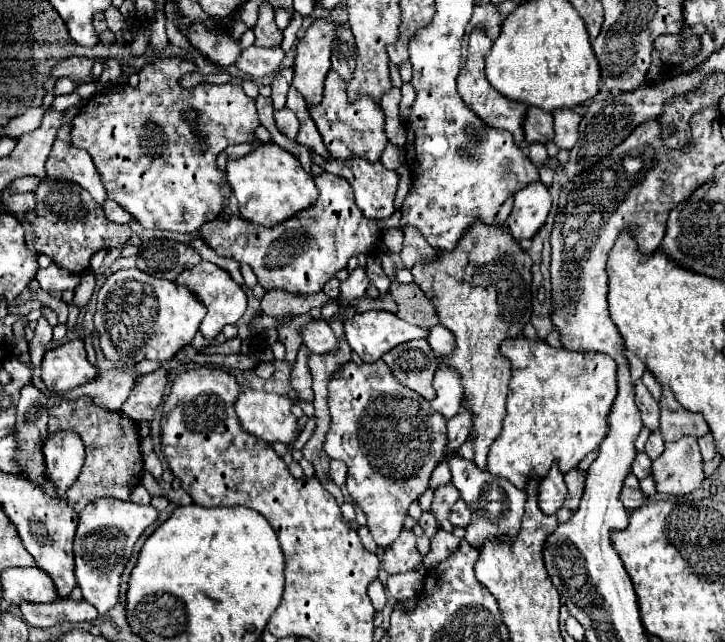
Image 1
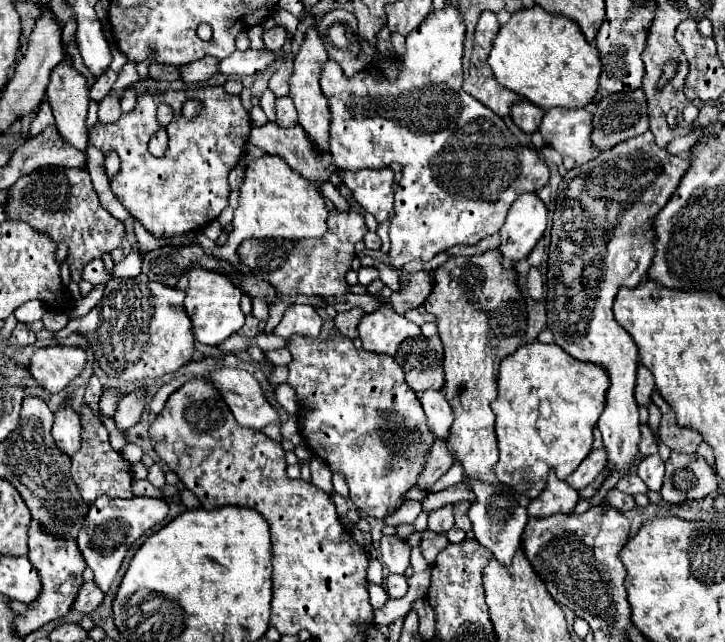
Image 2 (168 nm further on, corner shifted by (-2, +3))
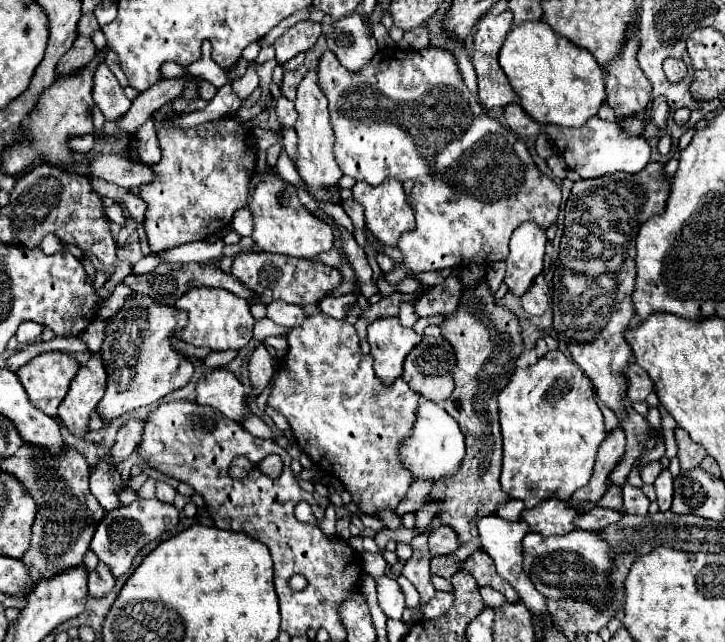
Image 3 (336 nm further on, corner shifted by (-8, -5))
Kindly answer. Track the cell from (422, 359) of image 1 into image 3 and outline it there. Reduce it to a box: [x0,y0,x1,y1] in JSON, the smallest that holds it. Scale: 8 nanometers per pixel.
[403,338,455,402]

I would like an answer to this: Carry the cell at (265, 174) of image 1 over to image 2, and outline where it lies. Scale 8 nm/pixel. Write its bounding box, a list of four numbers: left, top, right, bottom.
[196,154,327,264]

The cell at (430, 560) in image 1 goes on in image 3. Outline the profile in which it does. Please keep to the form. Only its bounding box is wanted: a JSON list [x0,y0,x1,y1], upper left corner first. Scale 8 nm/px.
[403,534,435,608]

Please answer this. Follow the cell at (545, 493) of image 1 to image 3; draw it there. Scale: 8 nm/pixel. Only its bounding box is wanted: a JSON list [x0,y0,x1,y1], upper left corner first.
[521,500,577,536]

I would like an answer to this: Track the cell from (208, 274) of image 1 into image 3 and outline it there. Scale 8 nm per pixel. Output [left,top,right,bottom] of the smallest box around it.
[175,288,255,350]

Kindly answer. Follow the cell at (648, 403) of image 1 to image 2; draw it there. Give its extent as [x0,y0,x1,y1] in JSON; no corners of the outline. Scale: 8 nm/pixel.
[635,364,655,406]

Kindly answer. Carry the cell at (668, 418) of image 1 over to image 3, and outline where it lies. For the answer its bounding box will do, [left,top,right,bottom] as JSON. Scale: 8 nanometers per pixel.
[675,428,707,470]

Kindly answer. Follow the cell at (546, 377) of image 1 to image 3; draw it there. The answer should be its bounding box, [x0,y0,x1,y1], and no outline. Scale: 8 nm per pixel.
[499,350,605,508]

